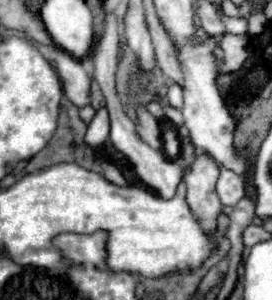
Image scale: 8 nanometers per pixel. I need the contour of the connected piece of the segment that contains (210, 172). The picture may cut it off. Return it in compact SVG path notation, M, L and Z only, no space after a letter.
M199 154L191 166L191 170L185 174L187 184L187 204L191 208L191 214L201 224L207 236L213 236L217 230L217 218L223 208L215 184L219 178L219 168L203 154Z

